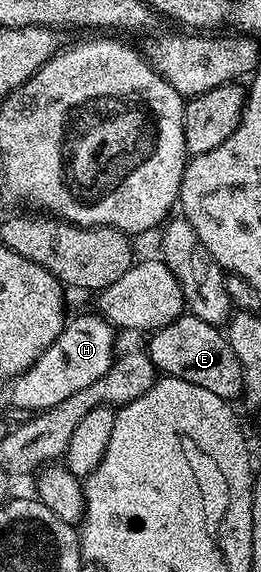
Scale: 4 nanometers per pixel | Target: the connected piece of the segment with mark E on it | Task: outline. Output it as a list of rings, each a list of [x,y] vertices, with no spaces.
[[[183,315],[162,329],[153,330],[148,340],[148,352],[159,374],[184,379],[184,383],[196,383],[196,387],[204,387],[212,391],[212,395],[220,395],[220,399],[231,403],[243,396],[241,365],[219,326]]]

